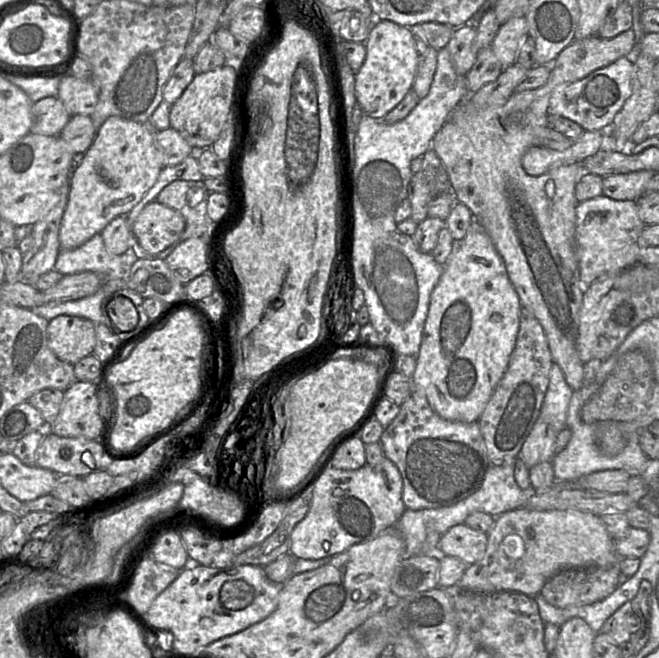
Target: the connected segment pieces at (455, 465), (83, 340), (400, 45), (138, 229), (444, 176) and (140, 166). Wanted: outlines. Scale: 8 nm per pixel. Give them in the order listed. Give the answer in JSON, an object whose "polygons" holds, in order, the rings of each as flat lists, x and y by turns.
{"polygons":[[[414,390,400,405,399,413,386,427,379,443,384,456,398,468,402,480,402,500,406,509,423,510,448,507,474,494,490,466,478,421,450,421,440,417,430,406,424,391]],[[59,315,49,321,48,346,62,361,72,365,93,354,96,324,80,316]],[[374,19,365,48,365,60,355,74,356,98,364,114,383,119,412,88,419,60,414,34,408,27,389,20]],[[148,203,132,224,132,231,141,247,159,253,179,239,185,228,183,215,166,205]],[[429,148,423,154,421,169,413,174,408,185,410,218,417,224,428,217,428,205,439,194,452,191,448,173,437,153]],[[111,116,96,131,87,151,74,158,68,201,61,220,61,249,87,242,116,217,126,215,156,182,163,166,156,131,148,123]]]}

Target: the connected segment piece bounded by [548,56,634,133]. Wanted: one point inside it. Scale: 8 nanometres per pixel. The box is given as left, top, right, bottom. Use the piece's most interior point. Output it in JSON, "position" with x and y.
{"position":[593,102]}

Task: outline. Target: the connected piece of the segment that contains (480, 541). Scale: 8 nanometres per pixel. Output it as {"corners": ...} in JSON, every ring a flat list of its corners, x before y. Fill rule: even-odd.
{"corners":[[459,524,444,533,438,543,439,551,455,557,467,565,482,559,487,549,488,535]]}

